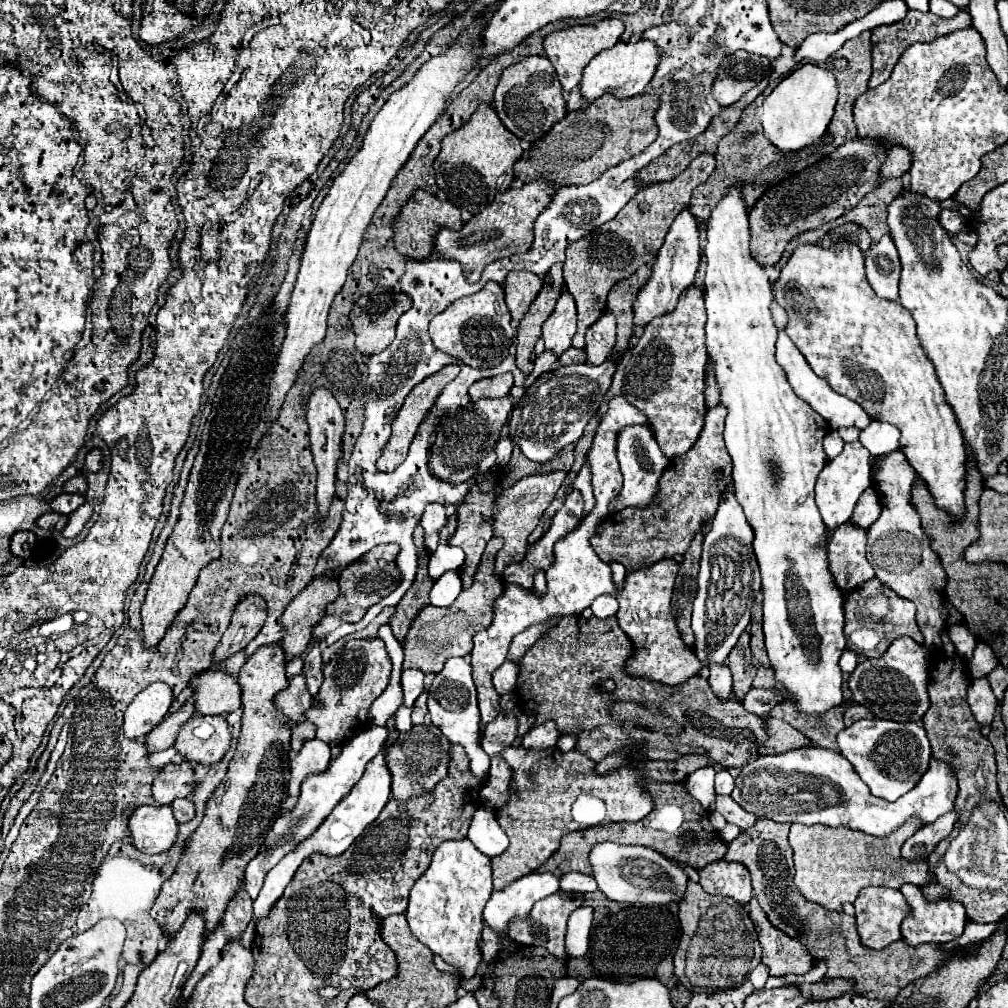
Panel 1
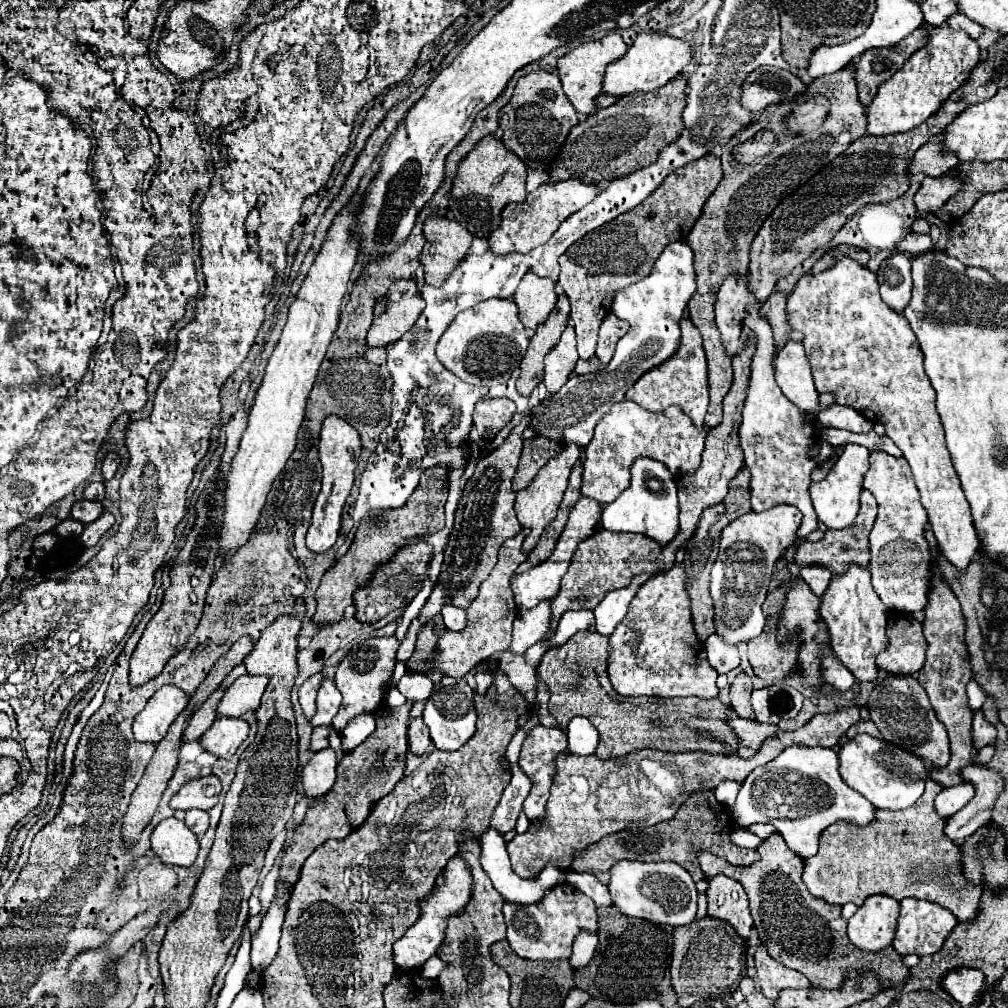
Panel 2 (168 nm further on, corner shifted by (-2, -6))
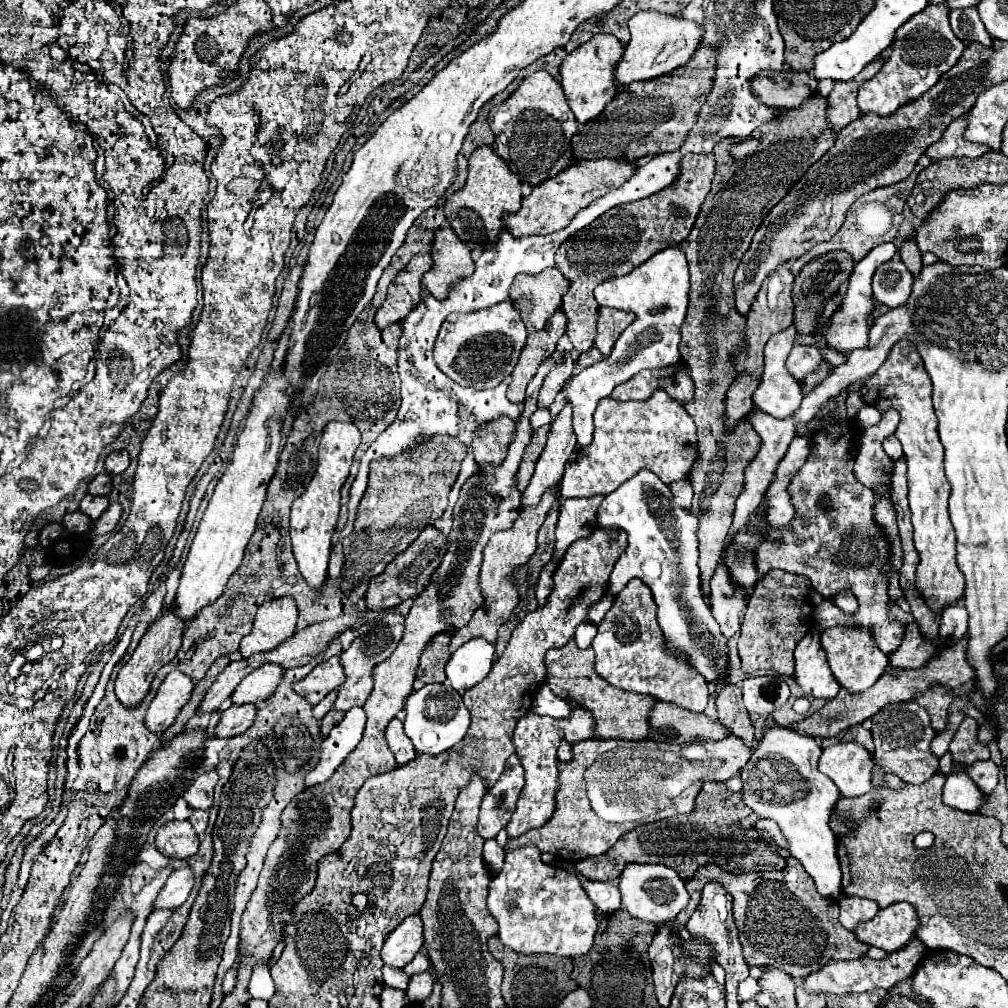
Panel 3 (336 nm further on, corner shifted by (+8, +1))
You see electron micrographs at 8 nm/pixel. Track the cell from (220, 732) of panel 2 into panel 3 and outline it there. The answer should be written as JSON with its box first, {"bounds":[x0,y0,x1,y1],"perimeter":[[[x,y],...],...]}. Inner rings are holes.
{"bounds":[214,704,256,738],"perimeter":[[[242,704],[242,706],[230,706],[228,710],[220,712],[220,722],[214,728],[216,738],[232,738],[238,734],[244,734],[254,716],[256,716],[256,706],[254,704]]]}

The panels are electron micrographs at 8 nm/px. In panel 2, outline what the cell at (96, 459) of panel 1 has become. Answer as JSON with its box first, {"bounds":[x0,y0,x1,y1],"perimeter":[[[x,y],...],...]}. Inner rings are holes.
{"bounds":[102,453,120,481],"perimeter":[[[108,453],[108,455],[104,457],[104,461],[102,461],[102,475],[104,475],[106,481],[114,477],[114,473],[116,473],[116,469],[118,469],[118,463],[120,463],[118,453]]]}

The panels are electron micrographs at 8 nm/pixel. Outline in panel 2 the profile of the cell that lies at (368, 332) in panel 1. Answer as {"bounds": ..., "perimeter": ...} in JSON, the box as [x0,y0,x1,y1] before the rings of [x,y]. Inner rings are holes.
{"bounds":[368,279,424,347],"perimeter":[[[414,279],[396,281],[388,295],[376,303],[374,323],[368,331],[370,347],[386,347],[396,343],[406,331],[412,329],[424,309],[420,291]]]}

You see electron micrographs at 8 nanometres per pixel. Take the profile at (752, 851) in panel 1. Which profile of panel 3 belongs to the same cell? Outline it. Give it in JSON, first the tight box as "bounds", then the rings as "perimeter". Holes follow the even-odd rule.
{"bounds":[676,858,868,978],"perimeter":[[[786,858],[784,870],[760,870],[744,874],[728,874],[720,866],[702,866],[694,878],[686,882],[690,902],[684,914],[676,916],[676,922],[686,924],[696,906],[700,904],[700,892],[706,882],[718,880],[734,898],[734,918],[740,930],[740,944],[744,958],[754,966],[778,966],[792,978],[804,978],[810,972],[818,972],[828,960],[834,958],[862,958],[868,952],[868,944],[860,942],[852,932],[844,930],[838,922],[838,902],[822,898],[816,884],[804,872],[796,858]]]}

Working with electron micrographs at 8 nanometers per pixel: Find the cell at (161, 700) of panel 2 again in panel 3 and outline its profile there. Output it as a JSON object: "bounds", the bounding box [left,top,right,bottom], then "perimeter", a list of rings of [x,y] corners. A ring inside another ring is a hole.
{"bounds":[144,672,194,734],"perimeter":[[[170,672],[164,678],[164,682],[160,684],[160,688],[144,716],[144,724],[148,726],[148,730],[162,734],[174,722],[180,708],[188,702],[192,688],[194,688],[194,684],[186,674]]]}

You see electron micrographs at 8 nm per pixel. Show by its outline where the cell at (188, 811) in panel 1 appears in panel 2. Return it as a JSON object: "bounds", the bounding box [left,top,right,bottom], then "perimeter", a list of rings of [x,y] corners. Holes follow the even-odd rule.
{"bounds":[184,809,210,837],"perimeter":[[[196,809],[186,811],[186,819],[184,821],[186,821],[186,825],[190,825],[190,829],[198,837],[202,837],[206,833],[206,829],[210,827],[210,815],[206,811],[196,811]]]}

